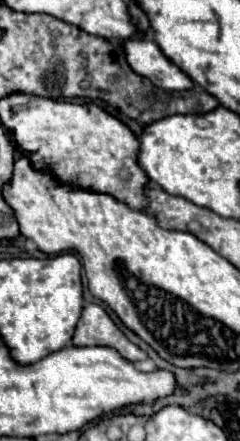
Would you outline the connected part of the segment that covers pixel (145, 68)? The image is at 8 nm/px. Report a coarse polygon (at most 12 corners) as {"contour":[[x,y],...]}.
{"contour":[[128,38],[128,66],[164,90],[194,82],[162,54],[154,40]]}

